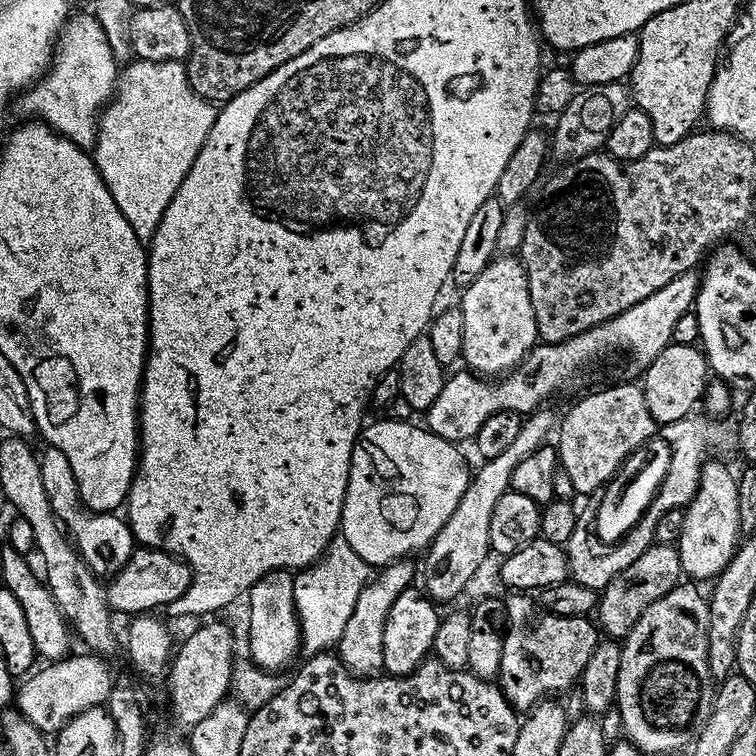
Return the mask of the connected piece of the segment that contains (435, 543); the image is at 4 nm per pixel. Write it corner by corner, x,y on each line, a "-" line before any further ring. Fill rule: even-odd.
470,482
446,526
438,530
431,544
426,549
428,557
424,560
424,584
428,592
436,600
452,600
472,579
480,568
480,563
488,556
488,544
493,543
490,530
490,517
494,514
494,506
498,506
498,498
510,491
509,485
476,484

